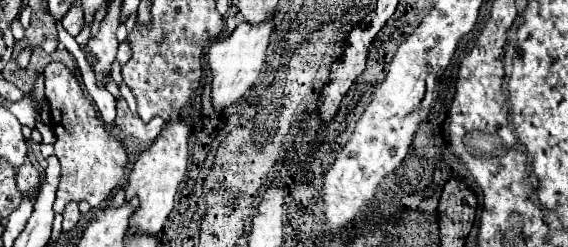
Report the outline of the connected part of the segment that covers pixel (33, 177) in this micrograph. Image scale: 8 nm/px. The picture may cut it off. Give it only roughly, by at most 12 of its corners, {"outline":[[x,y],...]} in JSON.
{"outline":[[30,161],[16,171],[16,185],[22,193],[42,183]]}

